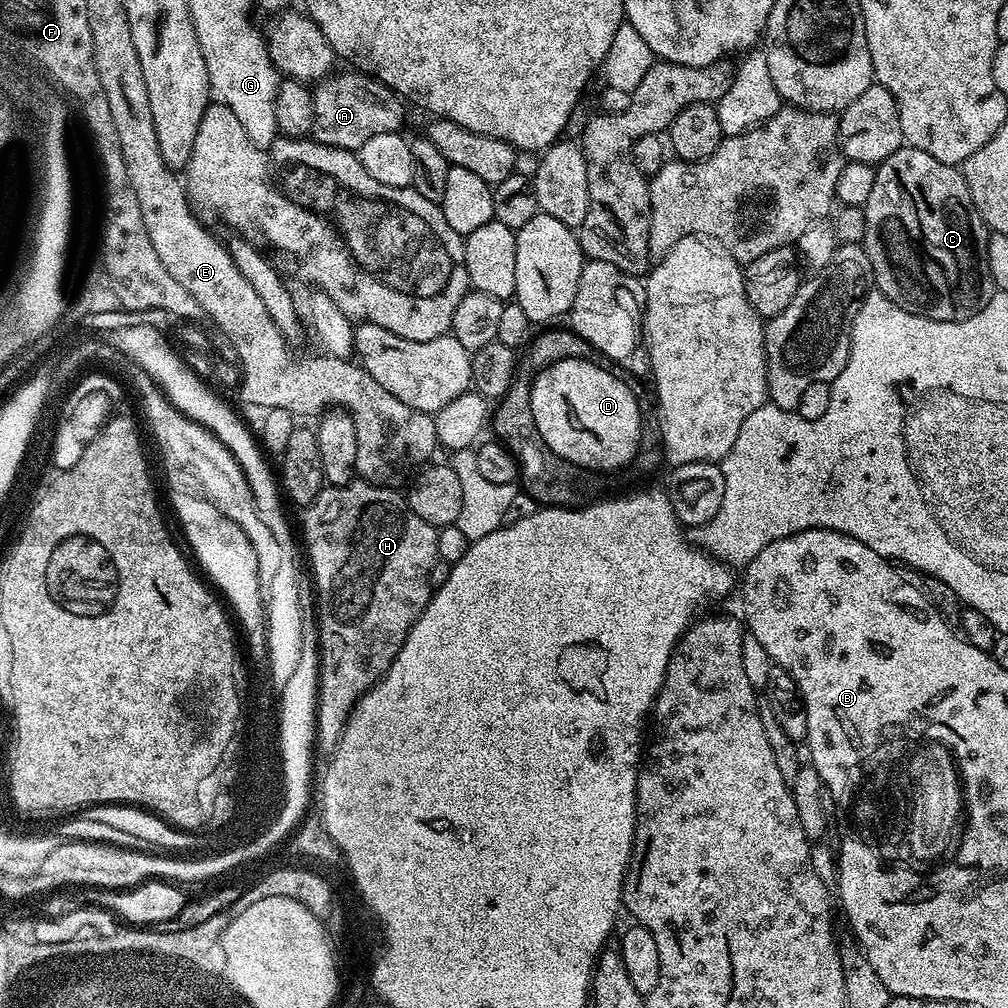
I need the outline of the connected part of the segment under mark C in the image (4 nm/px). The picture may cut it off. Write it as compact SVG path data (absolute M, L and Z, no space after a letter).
M901 146L897 152L890 154L890 158L886 158L881 164L875 165L875 172L874 186L871 187L870 196L863 204L866 230L864 231L862 241L864 253L870 258L875 291L879 295L890 298L890 302L902 306L902 310L906 310L910 314L925 316L931 320L954 322L955 320L965 320L981 312L986 306L986 302L990 302L990 298L998 289L996 283L992 280L990 266L988 265L988 237L990 229L985 224L984 219L978 214L978 210L972 207L970 190L966 186L966 178L963 171L955 164L938 162L938 158L930 158L930 154L925 154L922 150Z

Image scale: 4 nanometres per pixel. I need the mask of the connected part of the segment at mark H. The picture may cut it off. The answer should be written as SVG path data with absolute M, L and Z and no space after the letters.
M353 482L339 486L325 486L320 491L313 504L307 505L304 516L304 540L308 543L308 560L312 563L312 576L316 579L316 604L320 607L320 632L319 641L319 697L316 706L316 740L325 750L336 747L340 740L340 734L352 707L357 700L376 683L377 679L384 675L386 669L392 665L398 650L404 645L408 637L408 631L414 626L414 622L420 617L424 607L430 599L430 587L428 588L428 575L436 564L436 555L440 552L440 544L436 541L437 529L414 514L408 506L408 501L403 495L399 496L391 487L377 486L365 482Z

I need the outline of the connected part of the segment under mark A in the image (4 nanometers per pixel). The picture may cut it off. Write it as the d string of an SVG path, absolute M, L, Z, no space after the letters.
M347 70L348 72L333 71L315 85L312 94L312 105L314 106L314 122L312 123L311 139L318 144L344 148L347 152L359 150L368 138L376 134L401 131L404 124L404 108L406 104L401 97L397 96L391 88L379 80L359 71Z

